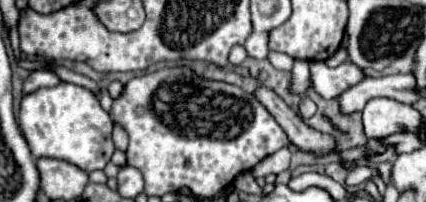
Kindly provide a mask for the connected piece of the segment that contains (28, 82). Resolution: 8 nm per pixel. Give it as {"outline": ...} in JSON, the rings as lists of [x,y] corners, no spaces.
{"outline":[[[38,70],[38,72],[32,72],[26,80],[24,80],[24,86],[22,86],[22,94],[30,94],[38,88],[44,88],[44,86],[56,86],[60,84],[60,78],[50,72],[50,70]]]}

